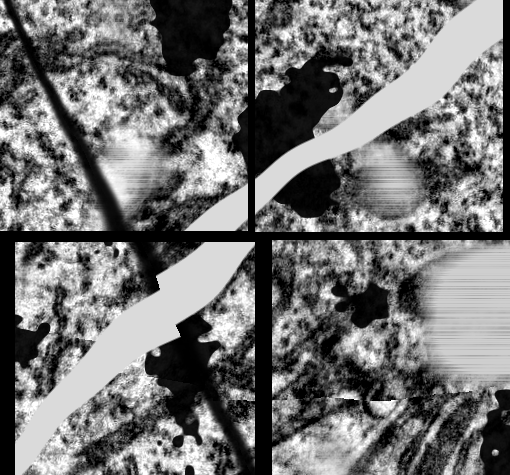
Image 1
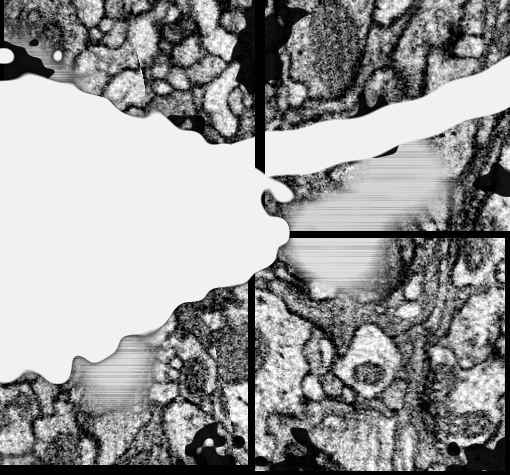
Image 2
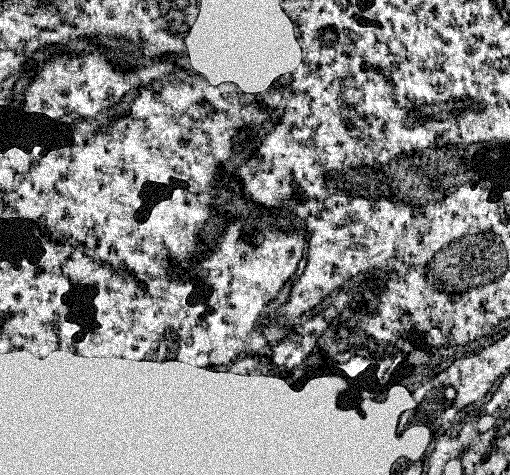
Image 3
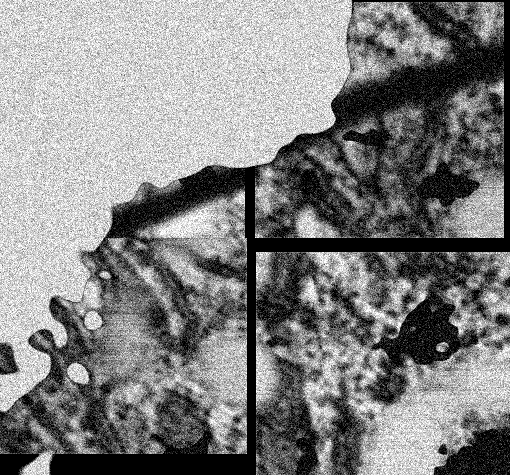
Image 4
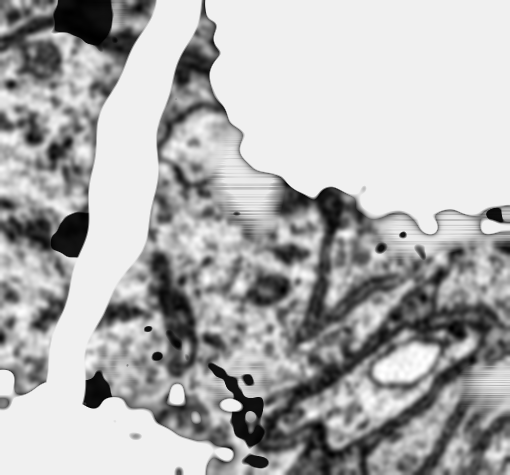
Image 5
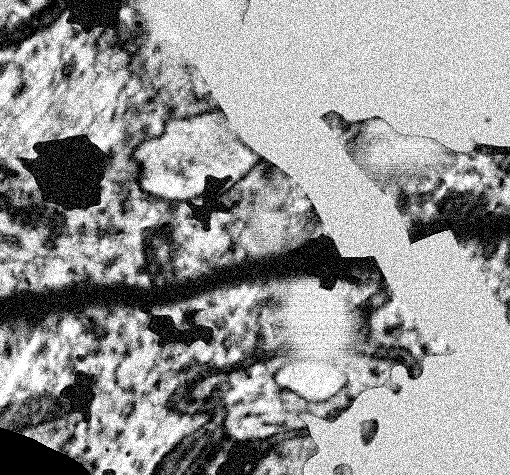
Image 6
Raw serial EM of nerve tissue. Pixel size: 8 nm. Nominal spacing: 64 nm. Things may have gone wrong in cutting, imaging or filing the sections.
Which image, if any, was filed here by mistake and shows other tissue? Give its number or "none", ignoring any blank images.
2

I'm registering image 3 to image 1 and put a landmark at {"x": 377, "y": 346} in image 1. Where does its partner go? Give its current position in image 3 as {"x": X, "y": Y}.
{"x": 386, "y": 327}

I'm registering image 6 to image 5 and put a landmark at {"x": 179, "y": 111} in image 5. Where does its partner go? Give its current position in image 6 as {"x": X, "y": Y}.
{"x": 190, "y": 111}

